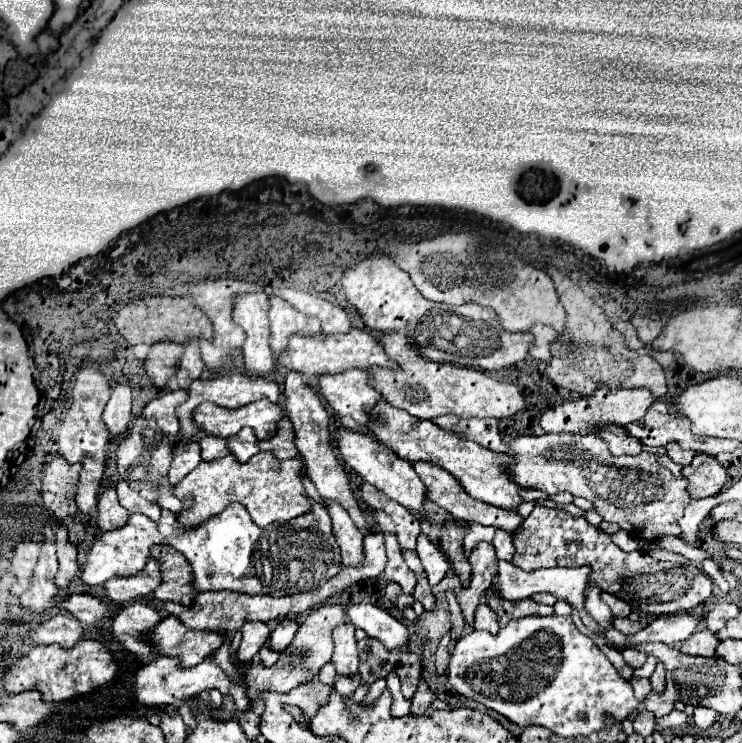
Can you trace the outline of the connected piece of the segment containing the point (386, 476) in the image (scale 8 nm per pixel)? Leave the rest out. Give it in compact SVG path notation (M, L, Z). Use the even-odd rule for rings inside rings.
M338 428L336 430L336 442L338 442L338 448L340 448L342 460L354 472L358 472L364 478L364 482L376 486L388 498L396 500L398 504L402 504L408 510L420 510L422 508L422 504L426 502L426 490L424 490L422 480L418 478L418 474L414 472L410 462L402 460L396 452L392 452L384 444L378 444L374 438L358 434L358 432L352 432L348 428Z

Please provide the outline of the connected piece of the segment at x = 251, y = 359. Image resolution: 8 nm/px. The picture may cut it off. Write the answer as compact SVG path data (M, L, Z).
M242 294L234 302L234 322L246 332L244 344L244 366L250 376L272 376L274 354L270 348L270 326L268 326L270 300L266 294Z

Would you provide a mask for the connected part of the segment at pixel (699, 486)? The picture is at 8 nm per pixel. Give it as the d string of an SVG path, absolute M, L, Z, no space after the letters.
M696 454L692 464L682 468L682 476L690 482L688 494L692 498L714 496L722 490L726 482L726 470L714 456L708 454Z

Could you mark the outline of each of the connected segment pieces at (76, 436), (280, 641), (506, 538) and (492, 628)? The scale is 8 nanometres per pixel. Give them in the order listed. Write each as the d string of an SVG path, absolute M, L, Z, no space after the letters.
M84 368L78 372L74 390L72 390L72 406L62 420L60 434L58 434L58 452L62 458L68 462L80 462L82 472L80 472L80 482L78 482L78 494L76 494L76 504L82 514L94 516L96 500L98 500L98 486L104 474L106 466L106 444L110 442L108 430L102 422L102 412L106 402L110 400L110 384L106 376L94 368Z
M284 618L284 620L274 628L274 632L270 634L268 648L282 652L282 650L294 640L296 628L298 628L298 622L296 622L294 618Z
M497 529L492 544L499 560L512 561L514 552L510 550L510 547L515 547L512 536L512 534L505 530Z
M480 604L478 606L478 610L476 610L476 620L474 620L474 628L476 630L488 630L488 632L492 632L492 634L496 634L498 632L498 620L496 620L496 616L494 616L494 612L490 610L490 606L488 604Z

